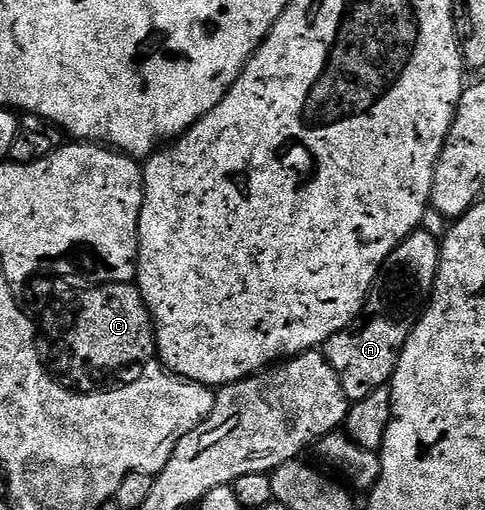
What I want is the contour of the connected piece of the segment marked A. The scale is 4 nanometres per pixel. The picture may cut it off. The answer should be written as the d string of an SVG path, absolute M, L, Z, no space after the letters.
M416 231L406 237L396 249L385 259L385 263L379 268L379 276L375 279L375 288L367 296L367 302L363 305L363 311L351 322L347 328L333 335L321 347L321 352L327 358L327 362L337 371L337 379L341 379L341 387L345 391L348 402L354 403L365 399L365 395L373 395L373 391L384 388L395 374L395 368L399 362L401 351L423 315L427 302L431 300L431 288L435 285L437 271L439 270L440 238L431 233Z

